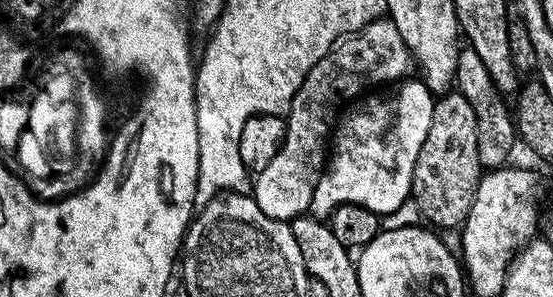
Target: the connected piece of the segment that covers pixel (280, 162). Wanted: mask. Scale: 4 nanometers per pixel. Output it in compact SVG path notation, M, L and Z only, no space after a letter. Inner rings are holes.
M387 16L371 21L366 28L345 36L333 45L306 75L302 87L298 87L290 111L286 114L284 142L278 155L274 155L274 159L270 159L270 163L255 174L250 193L258 207L262 207L270 219L289 223L296 217L305 216L312 208L314 187L318 187L318 179L326 168L330 134L342 107L373 87L384 87L407 78L411 69L413 72L412 52L398 33L398 27L394 27Z

